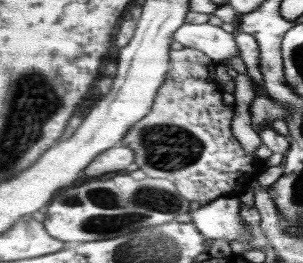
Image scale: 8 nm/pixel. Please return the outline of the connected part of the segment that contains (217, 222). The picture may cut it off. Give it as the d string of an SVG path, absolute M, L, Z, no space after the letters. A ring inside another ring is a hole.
M238 196L218 197L206 206L190 211L190 218L206 239L221 239L226 242L238 240L245 245L254 235L240 219L240 203Z

